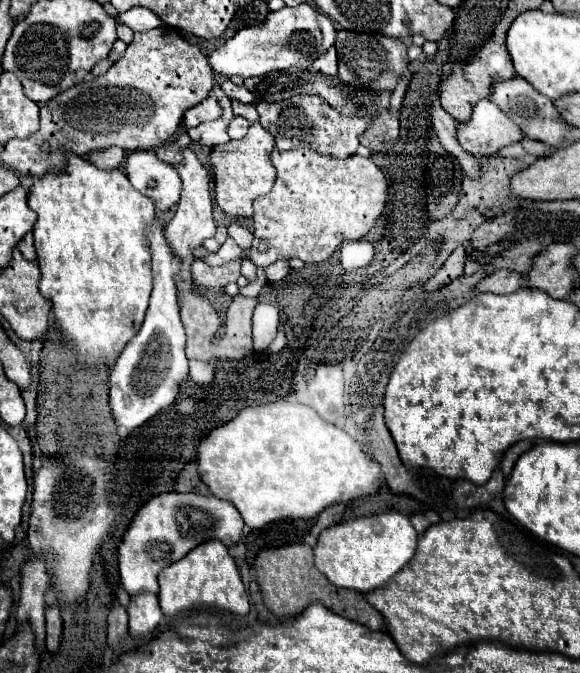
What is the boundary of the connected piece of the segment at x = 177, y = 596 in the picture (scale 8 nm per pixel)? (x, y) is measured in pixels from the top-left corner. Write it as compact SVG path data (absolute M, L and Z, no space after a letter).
M208 540L192 548L182 560L164 568L158 576L158 582L160 582L158 598L164 616L176 616L202 604L204 608L220 608L242 618L248 614L250 608L248 594L240 580L234 558L220 540Z

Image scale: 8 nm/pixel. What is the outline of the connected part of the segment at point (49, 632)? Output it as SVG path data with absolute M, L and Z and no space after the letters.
M58 604L46 606L46 648L50 652L58 650L62 636L62 618L60 618L60 608Z

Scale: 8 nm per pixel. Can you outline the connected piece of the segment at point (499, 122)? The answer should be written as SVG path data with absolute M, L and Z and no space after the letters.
M480 100L474 106L472 118L460 122L456 128L456 140L476 158L494 156L500 148L520 142L522 136L520 128L516 128L516 124L512 124L512 120L508 120L490 100Z

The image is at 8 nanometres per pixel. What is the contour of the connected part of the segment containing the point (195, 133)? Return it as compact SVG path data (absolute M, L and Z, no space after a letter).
M212 74L212 76L214 76L212 94L214 94L214 98L218 100L218 104L222 106L224 112L222 112L222 116L220 116L216 122L204 122L204 124L192 128L192 132L190 132L190 134L192 134L190 138L192 138L194 142L200 142L202 146L208 146L208 148L230 142L230 136L228 136L226 128L228 128L230 120L234 118L234 112L232 112L232 106L230 106L230 98L222 92L222 88L220 88L220 84L218 84L218 80L216 80L216 74Z

